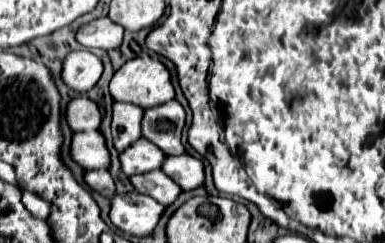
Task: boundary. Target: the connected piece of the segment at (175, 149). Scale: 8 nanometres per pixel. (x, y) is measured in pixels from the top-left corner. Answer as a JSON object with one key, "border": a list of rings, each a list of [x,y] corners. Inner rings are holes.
{"border":[[[172,100],[168,104],[144,110],[142,136],[148,138],[152,144],[156,144],[164,154],[180,156],[186,154],[186,148],[180,142],[184,124],[186,112],[180,106],[180,102]]]}

